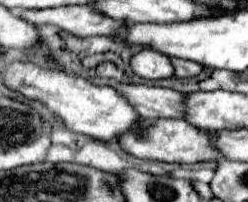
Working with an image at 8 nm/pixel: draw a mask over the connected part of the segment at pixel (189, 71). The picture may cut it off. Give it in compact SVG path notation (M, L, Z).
M171 58L173 66L175 66L175 76L177 78L193 78L199 76L203 66L197 66L197 62L181 62L179 58Z

